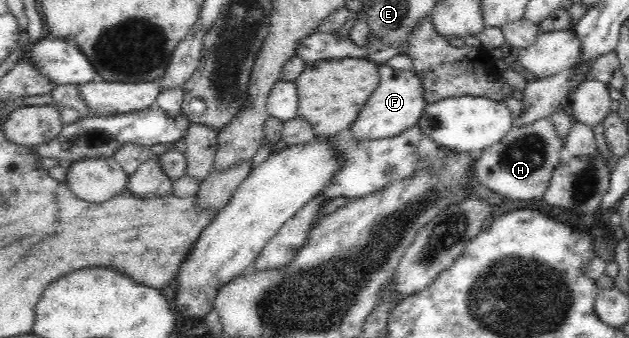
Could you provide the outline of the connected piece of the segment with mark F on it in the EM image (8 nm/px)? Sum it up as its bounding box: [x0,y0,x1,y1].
[348,64,427,142]

